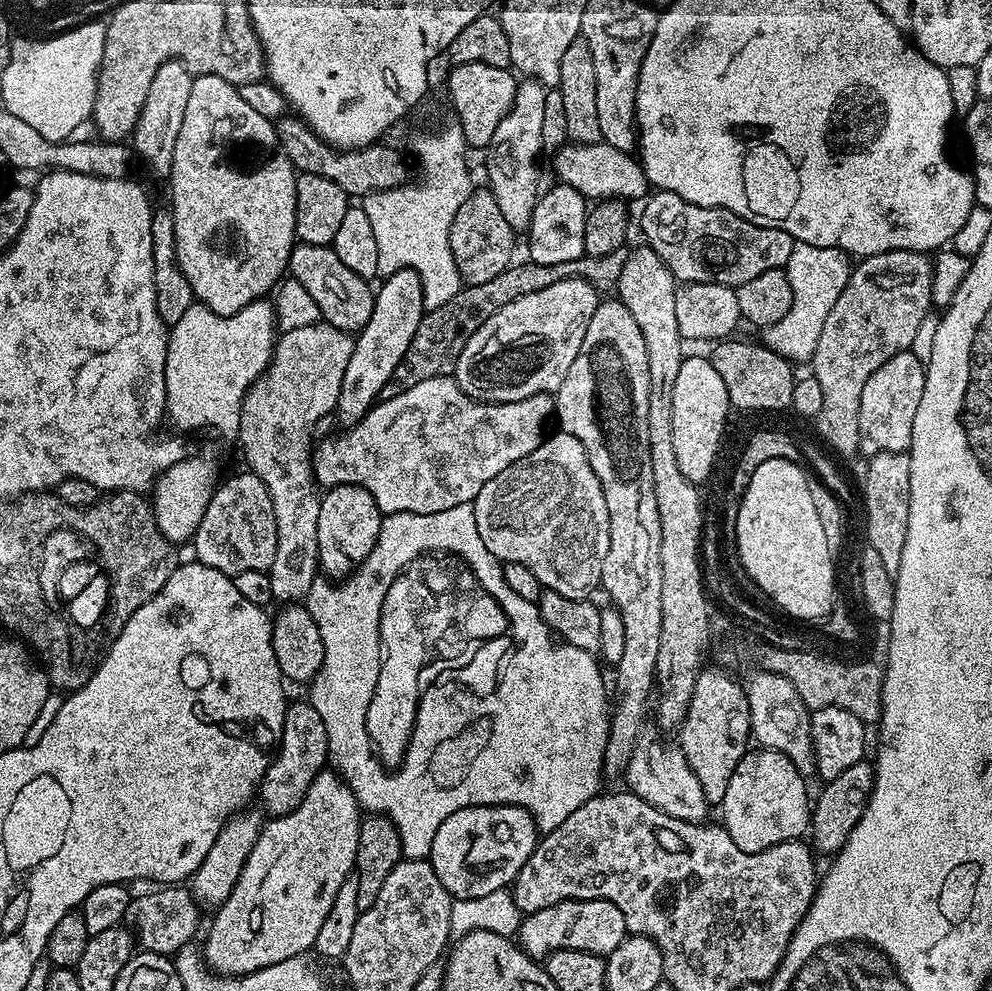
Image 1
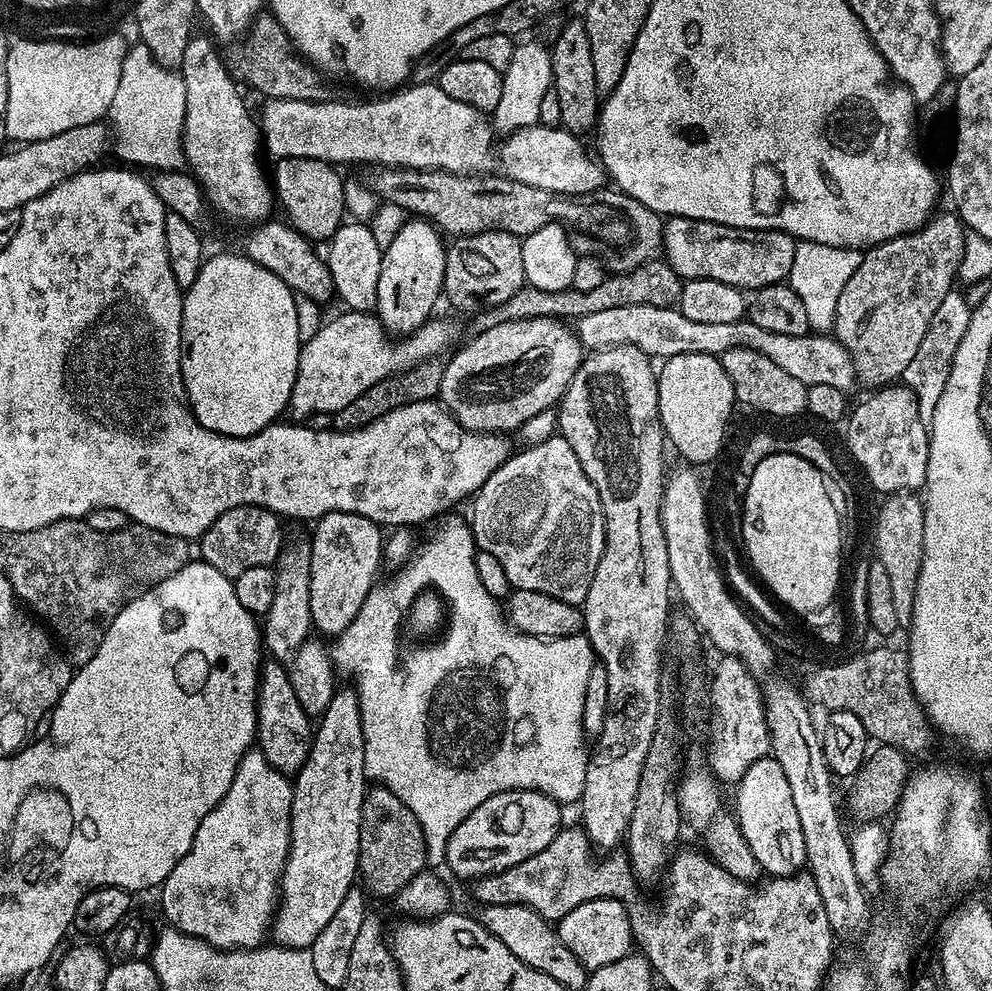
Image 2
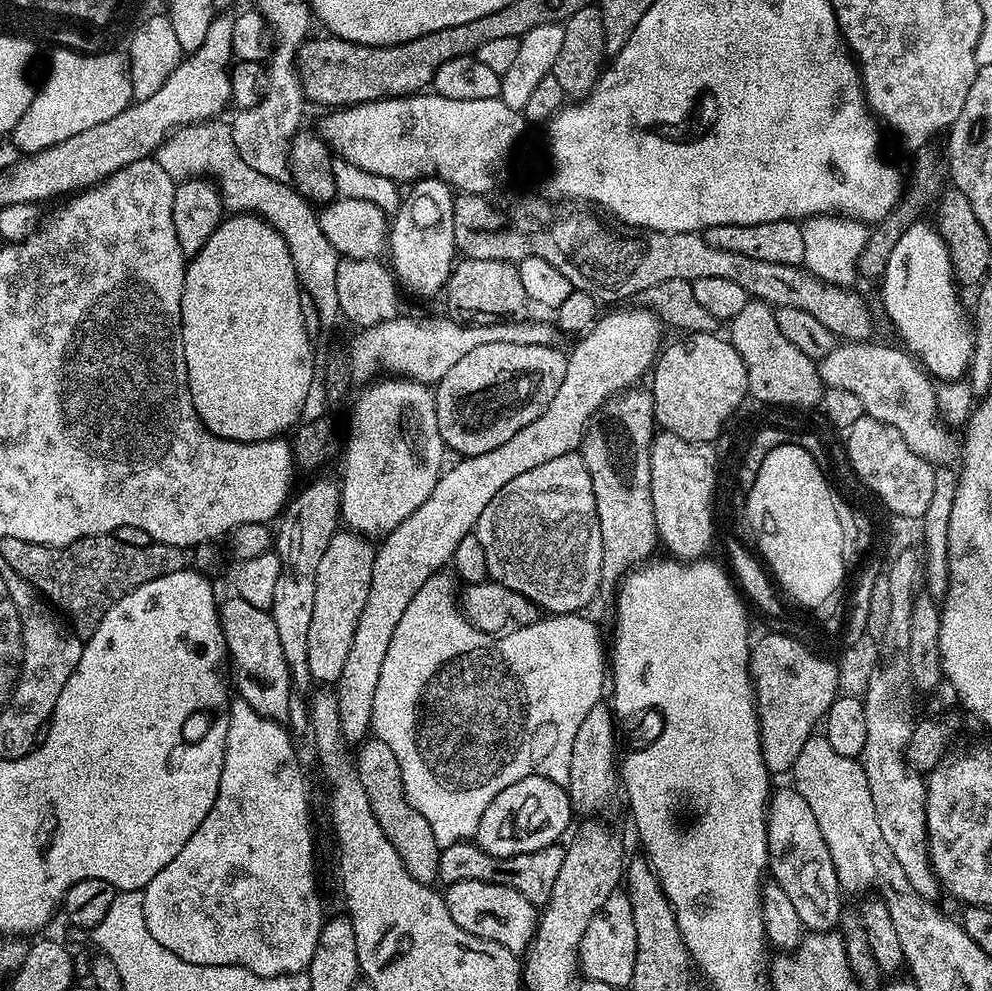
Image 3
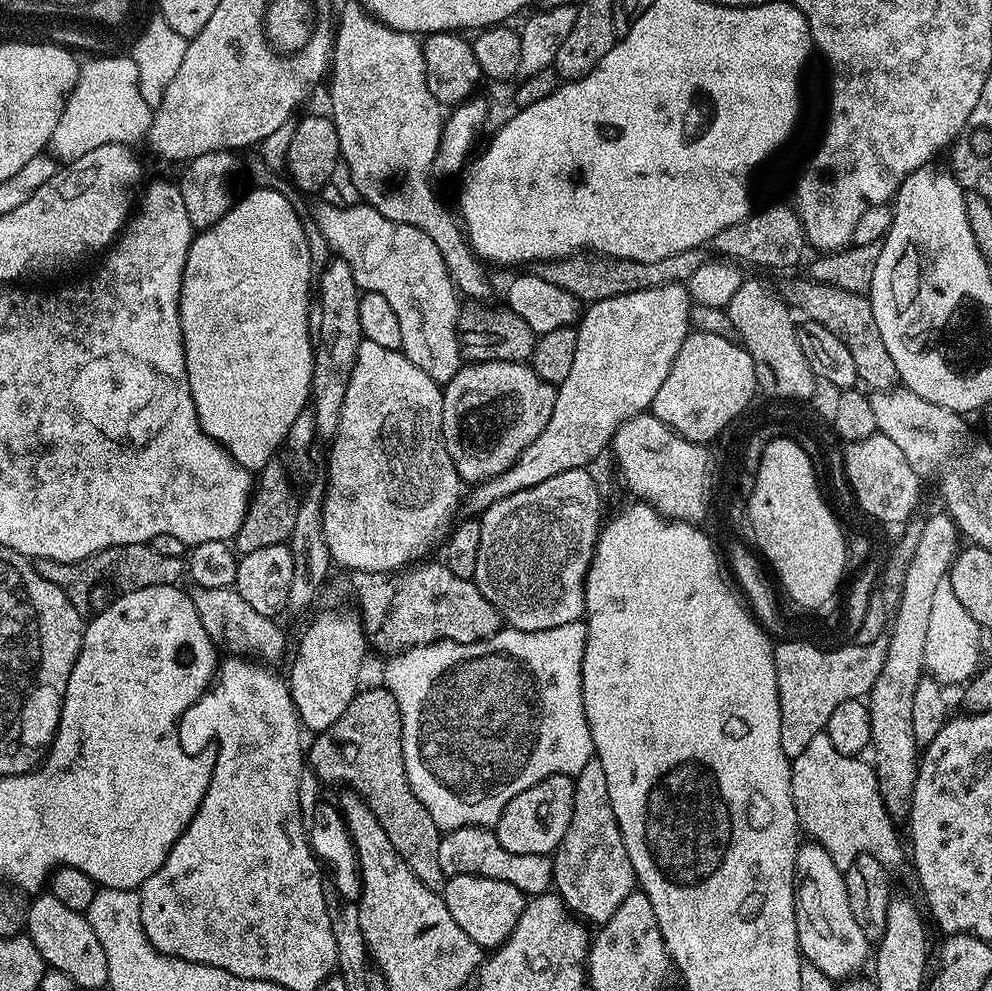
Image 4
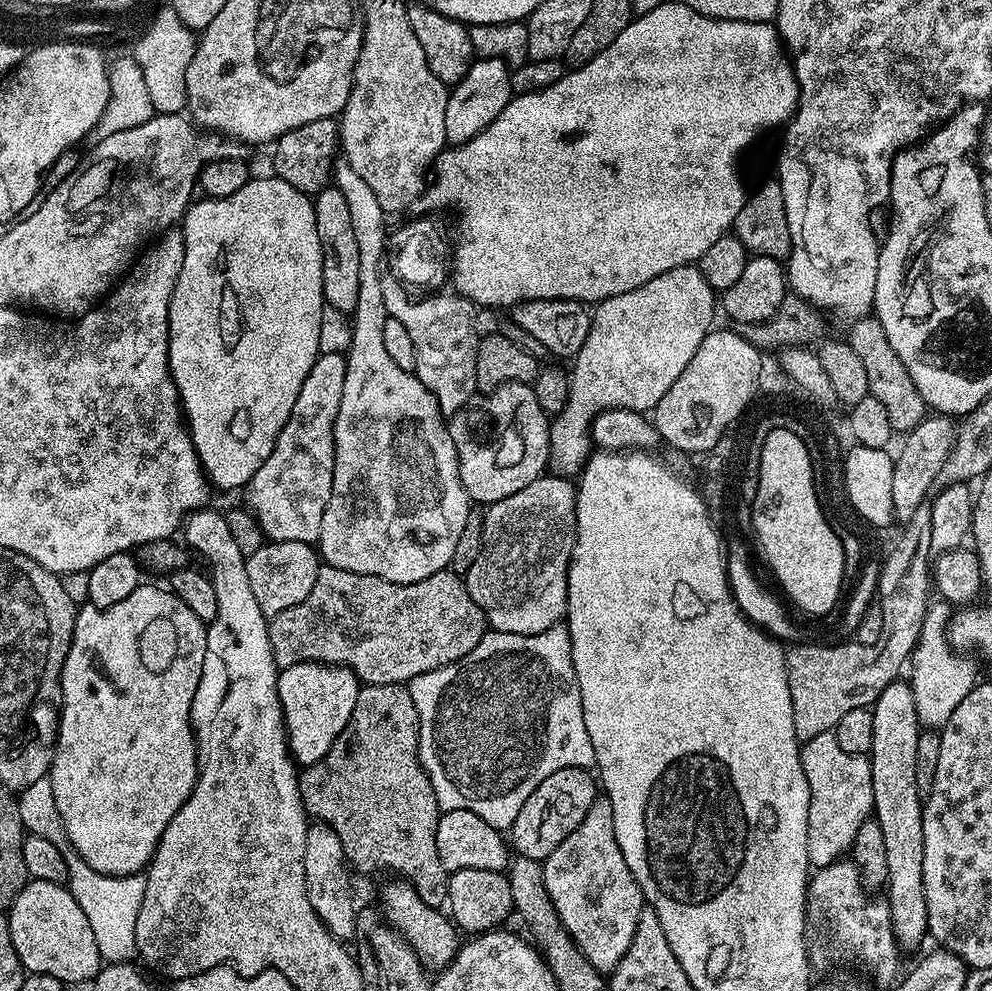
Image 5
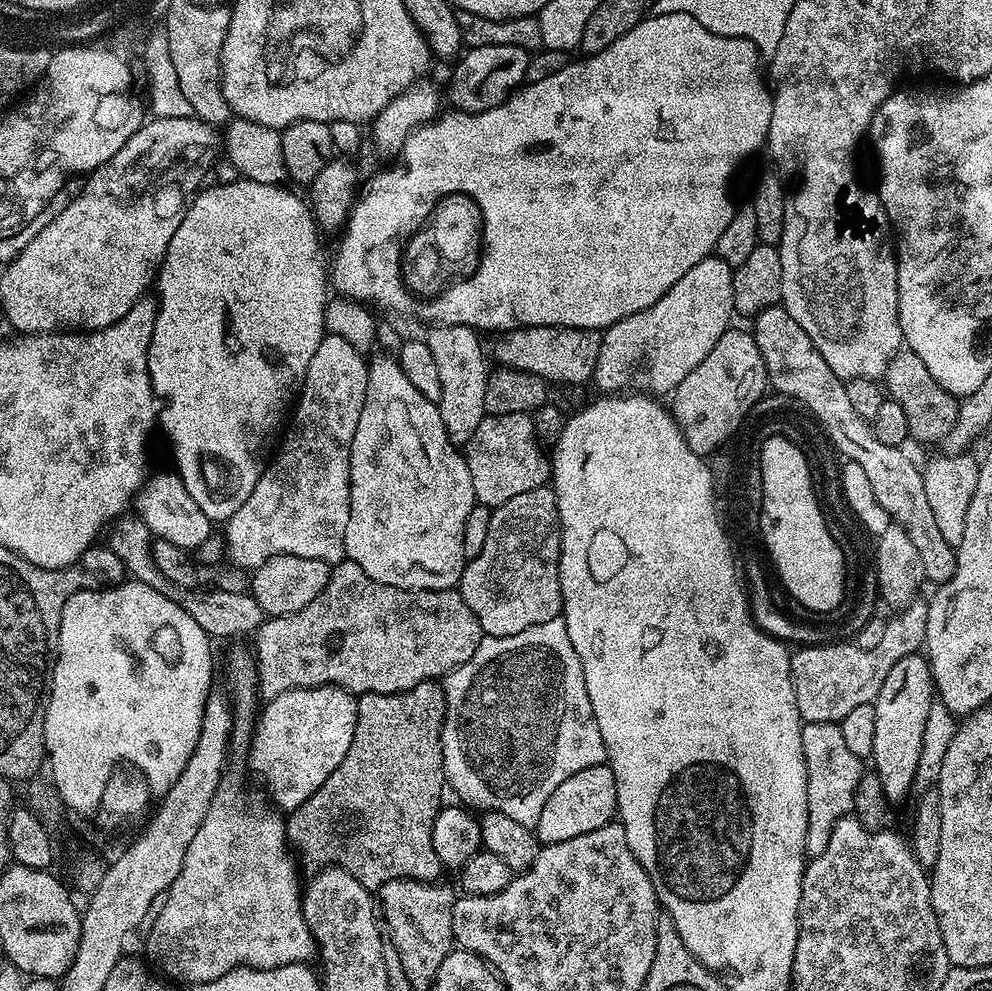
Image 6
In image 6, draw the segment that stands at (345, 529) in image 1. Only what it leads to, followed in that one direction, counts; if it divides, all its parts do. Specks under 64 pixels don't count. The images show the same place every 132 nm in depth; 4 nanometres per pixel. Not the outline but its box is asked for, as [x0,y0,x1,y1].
[247,684,356,812]

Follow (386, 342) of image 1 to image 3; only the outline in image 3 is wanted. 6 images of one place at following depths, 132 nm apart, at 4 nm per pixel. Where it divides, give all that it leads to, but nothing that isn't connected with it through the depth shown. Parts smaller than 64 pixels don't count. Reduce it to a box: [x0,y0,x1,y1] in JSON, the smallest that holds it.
[387,178,458,296]

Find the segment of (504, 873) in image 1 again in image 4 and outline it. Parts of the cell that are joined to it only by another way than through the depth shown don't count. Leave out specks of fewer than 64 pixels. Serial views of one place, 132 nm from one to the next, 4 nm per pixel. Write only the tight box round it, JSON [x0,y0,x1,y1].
[494,776,574,856]

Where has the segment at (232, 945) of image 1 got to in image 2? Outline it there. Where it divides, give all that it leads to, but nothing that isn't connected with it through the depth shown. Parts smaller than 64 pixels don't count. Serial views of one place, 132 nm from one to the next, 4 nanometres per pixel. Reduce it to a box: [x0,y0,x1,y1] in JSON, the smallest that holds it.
[270,687,366,948]

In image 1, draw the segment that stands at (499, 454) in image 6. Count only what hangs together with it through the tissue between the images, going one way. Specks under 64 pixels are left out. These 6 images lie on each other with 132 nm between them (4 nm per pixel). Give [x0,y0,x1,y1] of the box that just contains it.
[454,274,601,404]

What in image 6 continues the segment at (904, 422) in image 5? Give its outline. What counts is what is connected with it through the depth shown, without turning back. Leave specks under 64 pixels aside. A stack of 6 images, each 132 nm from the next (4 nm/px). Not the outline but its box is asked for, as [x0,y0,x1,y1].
[882,350,960,444]

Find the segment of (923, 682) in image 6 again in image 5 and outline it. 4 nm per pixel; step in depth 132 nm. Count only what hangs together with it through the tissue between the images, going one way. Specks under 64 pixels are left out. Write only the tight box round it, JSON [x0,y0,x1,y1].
[870,678,928,949]

